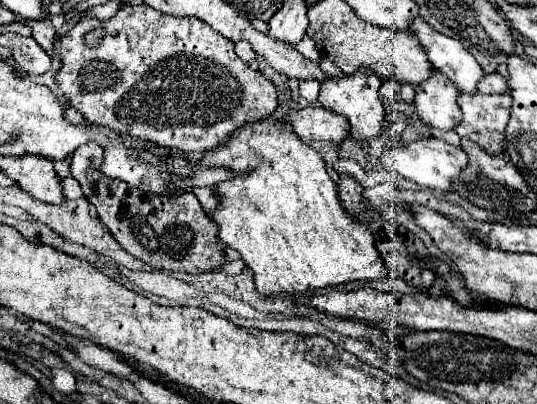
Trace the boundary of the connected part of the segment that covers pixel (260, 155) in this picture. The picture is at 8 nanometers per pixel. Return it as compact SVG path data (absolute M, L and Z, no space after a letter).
M264 119L238 129L228 143L206 151L202 161L234 171L250 169L248 177L216 187L220 207L212 219L220 225L218 239L236 249L252 269L260 295L388 277L370 229L342 207L320 151L302 143L280 119Z

